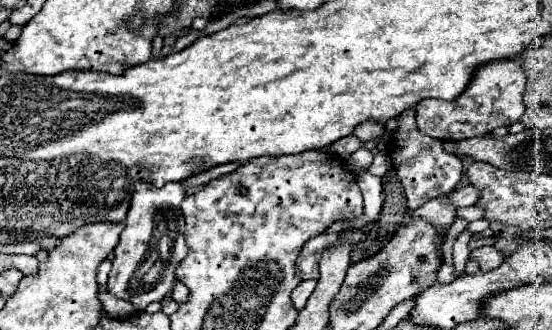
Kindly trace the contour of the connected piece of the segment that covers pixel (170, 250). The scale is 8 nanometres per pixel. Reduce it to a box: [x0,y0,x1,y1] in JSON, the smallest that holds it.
[107,183,189,311]

